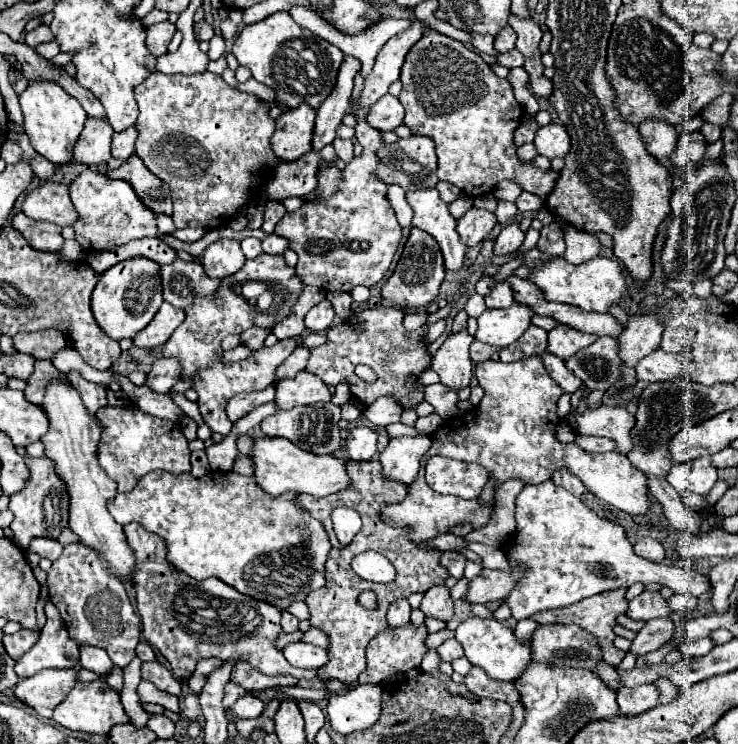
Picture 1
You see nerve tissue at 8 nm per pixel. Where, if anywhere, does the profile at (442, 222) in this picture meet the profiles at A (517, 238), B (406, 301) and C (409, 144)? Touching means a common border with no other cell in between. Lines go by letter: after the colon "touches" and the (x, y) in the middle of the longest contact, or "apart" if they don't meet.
A: apart
B: touches (435, 241)
C: touches (421, 189)

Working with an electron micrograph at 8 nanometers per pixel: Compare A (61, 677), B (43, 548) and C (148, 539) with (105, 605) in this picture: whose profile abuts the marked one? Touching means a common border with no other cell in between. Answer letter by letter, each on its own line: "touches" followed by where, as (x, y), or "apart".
A: apart
B: touches (59, 556)
C: touches (140, 624)

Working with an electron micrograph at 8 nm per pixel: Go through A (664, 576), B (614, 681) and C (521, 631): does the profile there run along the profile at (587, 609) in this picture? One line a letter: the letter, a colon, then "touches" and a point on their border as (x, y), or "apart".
A: touches (577, 601)
B: touches (609, 664)
C: touches (534, 621)

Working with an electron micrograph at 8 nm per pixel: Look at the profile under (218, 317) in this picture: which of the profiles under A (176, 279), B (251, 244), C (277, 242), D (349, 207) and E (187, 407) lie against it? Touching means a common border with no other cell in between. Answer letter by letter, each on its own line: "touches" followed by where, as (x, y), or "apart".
A: touches (204, 294)
B: touches (254, 257)
C: touches (272, 253)
D: touches (299, 276)
E: touches (200, 413)

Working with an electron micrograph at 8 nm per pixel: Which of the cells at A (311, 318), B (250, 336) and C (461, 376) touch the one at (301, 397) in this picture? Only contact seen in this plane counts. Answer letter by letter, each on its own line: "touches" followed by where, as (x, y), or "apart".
A: apart
B: apart
C: apart

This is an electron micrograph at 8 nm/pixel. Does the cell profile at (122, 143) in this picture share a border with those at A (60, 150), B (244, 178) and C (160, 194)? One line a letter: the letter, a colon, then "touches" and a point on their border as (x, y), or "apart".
A: apart
B: touches (135, 139)
C: touches (128, 157)

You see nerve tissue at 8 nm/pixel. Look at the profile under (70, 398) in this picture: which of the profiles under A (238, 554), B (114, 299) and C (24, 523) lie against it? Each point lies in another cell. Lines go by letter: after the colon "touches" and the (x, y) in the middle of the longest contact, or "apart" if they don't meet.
A: touches (110, 513)
B: apart
C: touches (62, 484)

